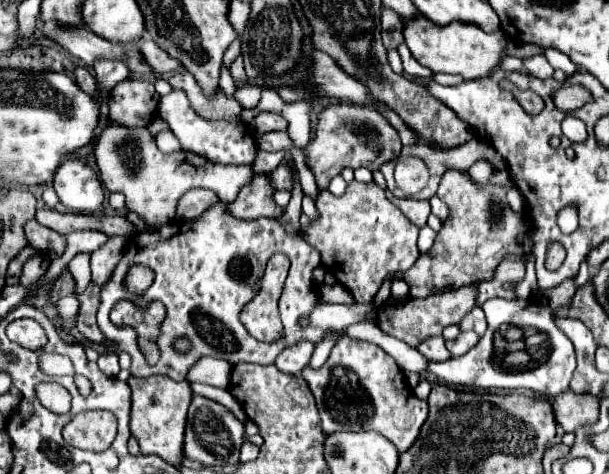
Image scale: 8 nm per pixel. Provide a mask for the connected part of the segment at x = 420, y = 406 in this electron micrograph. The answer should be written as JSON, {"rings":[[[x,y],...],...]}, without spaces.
{"rings":[[[341,337],[323,369],[303,369],[303,379],[311,385],[315,401],[319,401],[319,415],[323,417],[323,433],[337,431],[375,431],[391,439],[399,451],[407,451],[419,437],[421,425],[429,415],[427,401],[411,395],[405,375],[381,347],[369,341],[355,341]]]}

